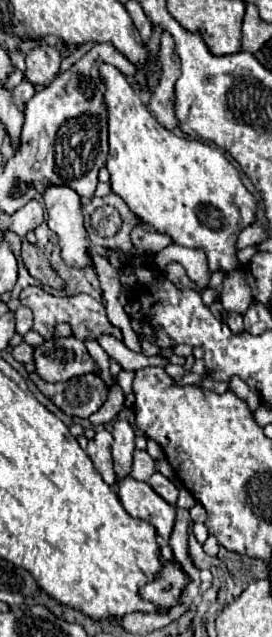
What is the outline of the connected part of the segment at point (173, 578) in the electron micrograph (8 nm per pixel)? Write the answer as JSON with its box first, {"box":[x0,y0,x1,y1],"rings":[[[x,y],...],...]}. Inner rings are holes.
{"box":[140,561,188,609],"rings":[[[164,561],[164,569],[160,571],[160,577],[154,583],[148,583],[140,589],[140,595],[144,599],[154,601],[162,609],[170,609],[180,601],[182,587],[188,583],[188,577],[182,569],[174,567],[172,563]]]}

